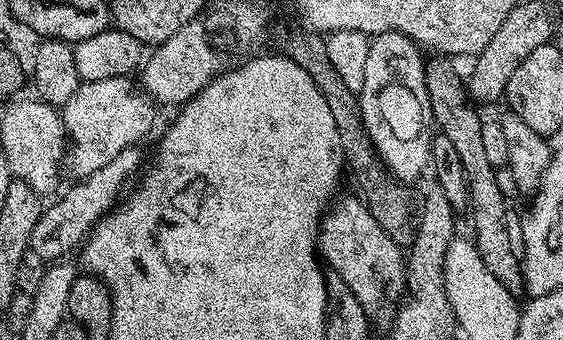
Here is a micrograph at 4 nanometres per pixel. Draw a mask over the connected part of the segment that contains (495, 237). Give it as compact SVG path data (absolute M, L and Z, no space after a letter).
M430 59L425 65L425 85L429 91L429 101L433 111L433 124L436 127L441 127L438 128L440 135L451 138L459 158L463 158L463 170L465 171L465 176L469 179L469 199L471 213L473 212L473 230L477 234L477 236L475 235L477 249L483 258L483 262L487 262L487 270L491 270L491 274L495 274L495 278L499 278L499 282L503 282L503 286L507 286L509 292L514 294L520 293L525 288L525 239L523 238L522 217L520 215L517 217L517 212L509 205L509 200L505 197L504 190L497 185L498 169L487 158L487 150L483 146L483 130L481 129L483 120L482 117L477 117L475 110L477 108L474 107L470 97L467 95L466 81L463 79L463 76L461 78L460 74L453 69L454 61L452 59L433 59L437 60Z

